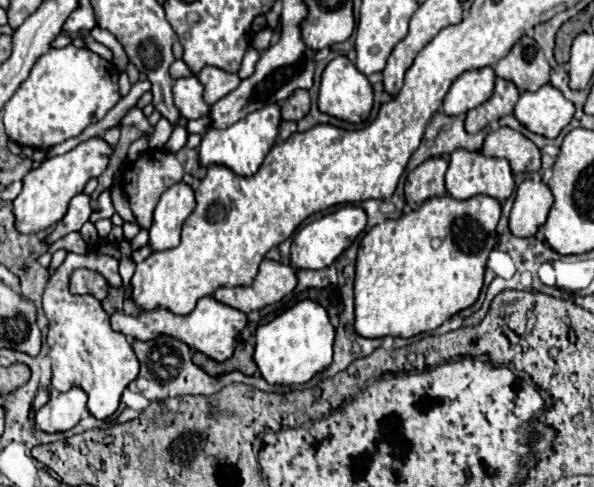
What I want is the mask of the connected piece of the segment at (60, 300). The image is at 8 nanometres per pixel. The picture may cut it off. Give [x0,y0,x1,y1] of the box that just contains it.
[42,248,138,420]

